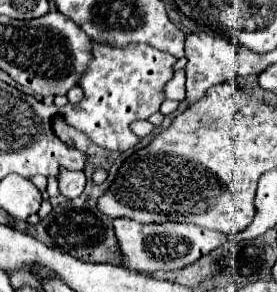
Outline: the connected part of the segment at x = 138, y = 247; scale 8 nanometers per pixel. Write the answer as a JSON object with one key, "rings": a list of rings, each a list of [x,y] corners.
{"rings":[[[116,218],[114,230],[120,242],[120,250],[124,254],[126,266],[138,272],[158,272],[158,270],[180,270],[192,262],[196,262],[200,256],[208,254],[210,250],[218,248],[220,244],[226,244],[230,240],[228,234],[192,226],[192,224],[140,224],[130,218]]]}

